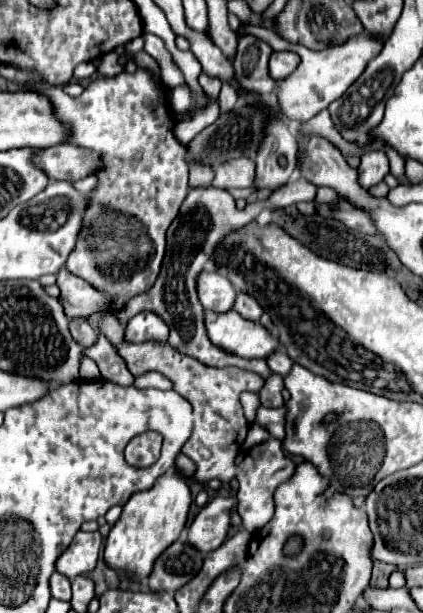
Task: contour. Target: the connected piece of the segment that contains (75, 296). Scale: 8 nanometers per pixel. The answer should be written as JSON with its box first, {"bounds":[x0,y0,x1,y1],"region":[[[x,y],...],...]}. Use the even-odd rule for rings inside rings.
{"bounds":[57,268,107,316],"region":[[[61,268],[57,274],[57,286],[61,290],[59,302],[65,308],[65,314],[75,316],[91,316],[95,310],[101,310],[107,306],[107,296],[99,294],[91,284],[87,284],[83,278],[73,276],[67,268]]]}

